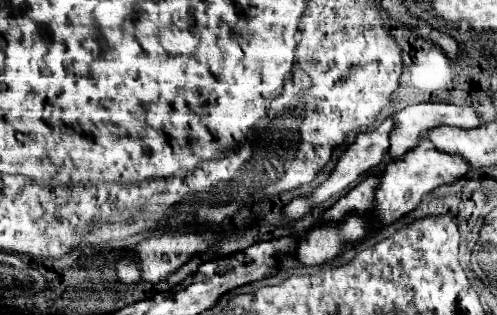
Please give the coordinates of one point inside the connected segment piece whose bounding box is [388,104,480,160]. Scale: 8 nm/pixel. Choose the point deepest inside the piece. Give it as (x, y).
(409, 123)

